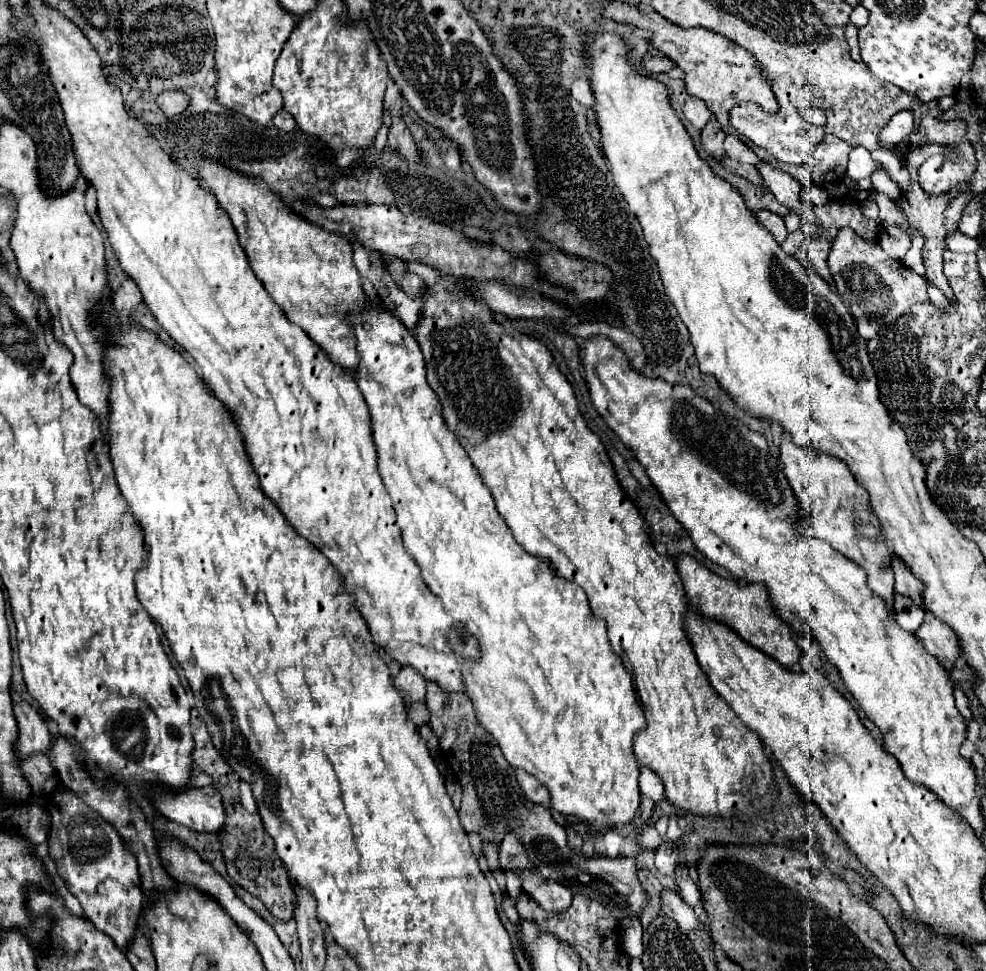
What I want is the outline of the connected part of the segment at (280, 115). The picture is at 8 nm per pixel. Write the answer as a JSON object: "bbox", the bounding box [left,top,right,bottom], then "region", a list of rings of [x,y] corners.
{"bbox":[272,109,296,133],"region":[[[280,109],[278,113],[276,113],[276,117],[272,119],[272,123],[278,127],[278,129],[282,129],[282,131],[286,131],[286,133],[290,133],[294,127],[296,127],[296,121],[294,121],[294,117],[286,111],[286,109]]]}

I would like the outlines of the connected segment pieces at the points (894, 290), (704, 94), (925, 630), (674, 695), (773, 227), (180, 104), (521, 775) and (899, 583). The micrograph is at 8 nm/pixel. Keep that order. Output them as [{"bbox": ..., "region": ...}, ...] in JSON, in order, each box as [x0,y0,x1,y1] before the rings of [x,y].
[{"bbox":[828,227,928,323],"region":[[[850,227],[838,231],[828,255],[828,267],[838,295],[848,305],[854,319],[892,323],[910,311],[914,303],[928,303],[928,281],[914,269],[890,259],[878,243],[864,241]]]},{"bbox":[604,1,778,135],"region":[[[612,1],[604,7],[604,17],[606,19],[614,19],[618,23],[628,23],[640,29],[650,29],[654,35],[650,37],[650,43],[664,51],[664,55],[668,55],[682,71],[686,71],[686,87],[688,93],[704,99],[708,109],[718,117],[724,133],[736,135],[736,131],[730,125],[730,109],[742,101],[752,101],[756,105],[760,105],[766,113],[776,113],[778,111],[778,101],[776,95],[770,87],[770,83],[766,81],[758,61],[742,47],[738,47],[736,43],[724,39],[722,35],[710,33],[708,29],[682,29],[676,27],[674,23],[666,21],[662,15],[658,13],[642,13],[626,3],[620,1]]]},{"bbox":[916,619,960,669],"region":[[[940,619],[924,621],[922,627],[916,631],[920,641],[924,643],[924,649],[934,655],[940,663],[944,663],[950,669],[954,669],[956,659],[960,657],[960,643],[956,633]]]},{"bbox":[414,275,776,815],"region":[[[448,275],[440,277],[434,285],[424,285],[424,289],[422,289],[422,317],[420,317],[414,331],[416,331],[416,341],[422,349],[424,361],[426,361],[428,383],[440,397],[446,425],[454,431],[460,445],[468,453],[472,465],[476,467],[476,471],[480,473],[484,483],[490,487],[492,497],[496,501],[496,511],[502,515],[506,525],[512,529],[516,541],[524,549],[528,549],[528,553],[548,559],[550,565],[556,569],[556,573],[560,573],[560,577],[578,583],[584,589],[586,597],[588,597],[592,613],[596,617],[604,617],[606,627],[608,627],[610,645],[612,645],[614,653],[620,655],[624,665],[628,665],[628,669],[632,673],[634,687],[638,691],[638,697],[640,697],[640,703],[642,703],[642,709],[644,709],[644,715],[646,715],[646,727],[640,729],[640,733],[636,733],[636,737],[634,737],[636,759],[662,779],[664,789],[666,789],[666,799],[676,809],[684,809],[684,811],[694,813],[694,815],[730,815],[730,813],[756,815],[758,811],[770,809],[772,801],[776,799],[776,791],[774,791],[774,785],[772,785],[772,765],[770,765],[768,757],[764,755],[762,741],[758,739],[758,735],[752,729],[748,729],[740,721],[740,717],[732,711],[732,707],[714,691],[714,687],[710,685],[706,673],[700,669],[698,659],[696,659],[694,649],[692,649],[692,643],[690,643],[690,639],[684,631],[684,625],[682,625],[684,623],[684,609],[686,609],[686,593],[684,593],[678,569],[674,565],[674,559],[668,557],[668,555],[660,555],[654,549],[650,525],[644,521],[638,507],[626,497],[624,489],[620,487],[620,483],[616,479],[616,473],[614,473],[614,467],[612,467],[612,461],[610,461],[604,445],[588,429],[586,421],[582,419],[582,415],[578,411],[574,391],[572,391],[570,383],[566,381],[566,377],[556,367],[556,363],[552,359],[552,353],[538,339],[528,337],[524,333],[518,333],[514,329],[506,329],[502,323],[498,323],[494,319],[494,311],[490,311],[488,305],[484,305],[482,301],[478,301],[474,297],[468,283],[458,281],[454,277],[448,277]]]},{"bbox":[756,209,788,243],"region":[[[762,209],[762,211],[756,211],[756,221],[758,221],[766,231],[770,231],[772,237],[774,237],[778,243],[784,243],[788,231],[786,231],[786,227],[784,227],[784,219],[782,219],[780,215]]]},{"bbox":[156,89,190,117],"region":[[[170,89],[170,91],[164,91],[156,97],[156,103],[158,107],[164,111],[166,117],[174,117],[174,115],[180,115],[188,109],[190,105],[190,97],[184,93],[184,91],[176,91],[176,89]]]},{"bbox":[516,771,550,807],"region":[[[518,771],[516,777],[518,777],[518,785],[524,789],[524,795],[530,801],[534,801],[538,805],[544,805],[544,807],[550,807],[550,793],[548,793],[546,787],[540,785],[538,779],[534,779],[532,775],[528,775],[526,771]]]},{"bbox":[890,555,924,609],"region":[[[892,555],[890,559],[890,569],[896,577],[896,585],[894,585],[894,593],[898,595],[904,595],[904,597],[910,597],[916,607],[924,609],[924,601],[922,601],[922,593],[924,593],[924,587],[920,585],[920,581],[916,577],[912,577],[912,573],[908,571],[908,567],[904,565],[904,561],[900,561],[900,557]]]}]

